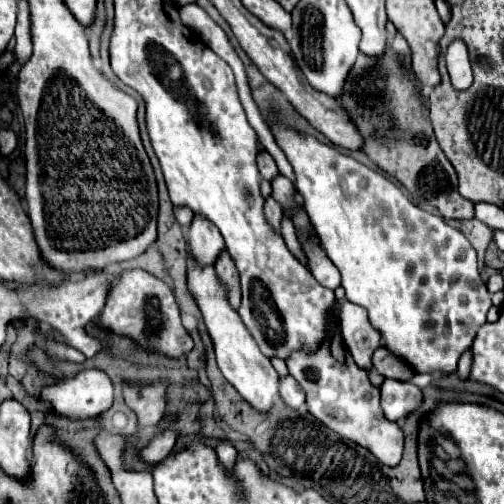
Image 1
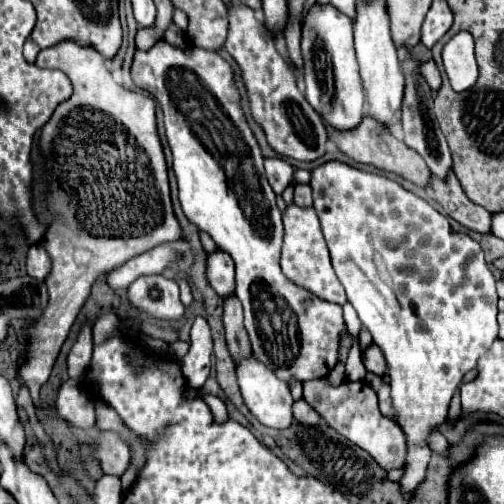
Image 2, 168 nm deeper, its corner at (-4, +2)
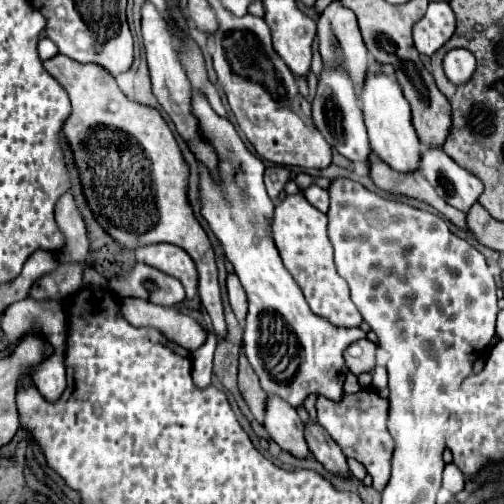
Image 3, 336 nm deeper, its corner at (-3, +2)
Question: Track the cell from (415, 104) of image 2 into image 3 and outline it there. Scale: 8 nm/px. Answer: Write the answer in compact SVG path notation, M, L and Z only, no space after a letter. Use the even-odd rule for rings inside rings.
M428 149L422 153L422 171L420 171L438 195L452 207L468 213L478 197L484 191L482 181L462 169L452 157L448 157L442 149Z

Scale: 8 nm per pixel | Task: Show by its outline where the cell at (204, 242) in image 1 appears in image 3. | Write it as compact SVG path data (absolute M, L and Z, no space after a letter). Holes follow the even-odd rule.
M234 273L228 275L228 299L230 299L230 305L232 305L232 311L236 315L236 319L240 321L240 325L244 325L244 319L246 319L246 313L248 313L248 299L246 299L246 293L238 281L238 277Z

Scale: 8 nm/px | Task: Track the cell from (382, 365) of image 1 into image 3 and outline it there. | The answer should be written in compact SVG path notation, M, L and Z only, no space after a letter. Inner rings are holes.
M360 339L360 341L354 341L352 345L348 345L344 351L344 361L346 361L348 371L354 375L370 373L376 363L374 353L376 353L376 345L368 339Z

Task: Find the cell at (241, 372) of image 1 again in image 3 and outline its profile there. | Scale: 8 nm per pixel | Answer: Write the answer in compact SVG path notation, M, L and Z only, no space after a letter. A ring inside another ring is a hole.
M268 397L264 427L272 441L280 445L280 449L288 451L298 459L310 457L310 449L304 439L304 423L300 421L296 409L290 409L286 401L278 401L276 397Z

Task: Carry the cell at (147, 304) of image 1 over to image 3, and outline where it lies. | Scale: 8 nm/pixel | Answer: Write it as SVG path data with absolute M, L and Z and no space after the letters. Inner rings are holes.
M136 263L130 271L114 275L110 285L120 297L140 297L164 307L174 307L184 299L184 287L178 279L146 263Z

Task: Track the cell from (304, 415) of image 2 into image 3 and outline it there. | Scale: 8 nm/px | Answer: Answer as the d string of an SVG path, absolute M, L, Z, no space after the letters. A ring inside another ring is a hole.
M318 423L306 425L306 441L312 455L324 465L328 473L340 479L350 479L350 469L342 449L336 445L334 439L330 439L330 435Z

